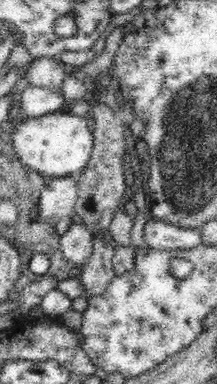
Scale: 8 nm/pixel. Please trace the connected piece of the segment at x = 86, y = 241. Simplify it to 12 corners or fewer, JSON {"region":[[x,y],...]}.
{"region":[[72,224],[60,236],[64,259],[85,266],[93,254],[93,234]]}

